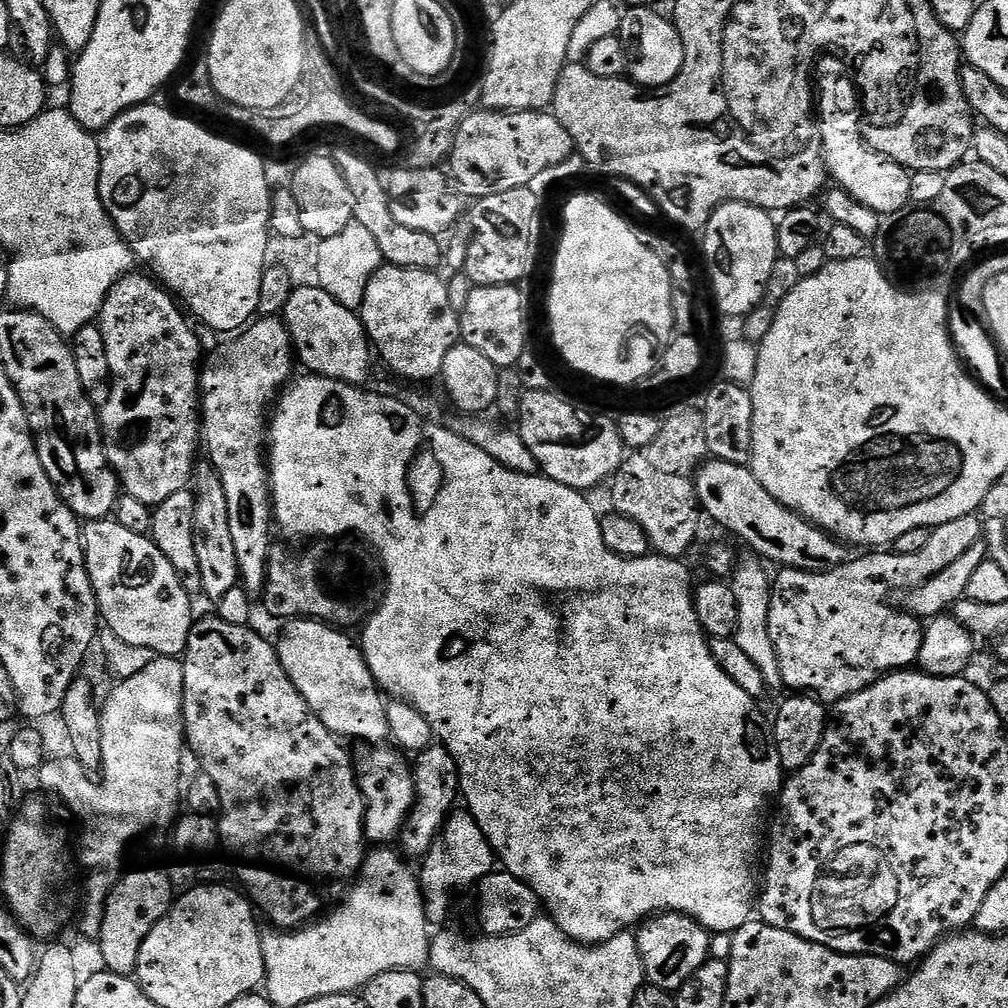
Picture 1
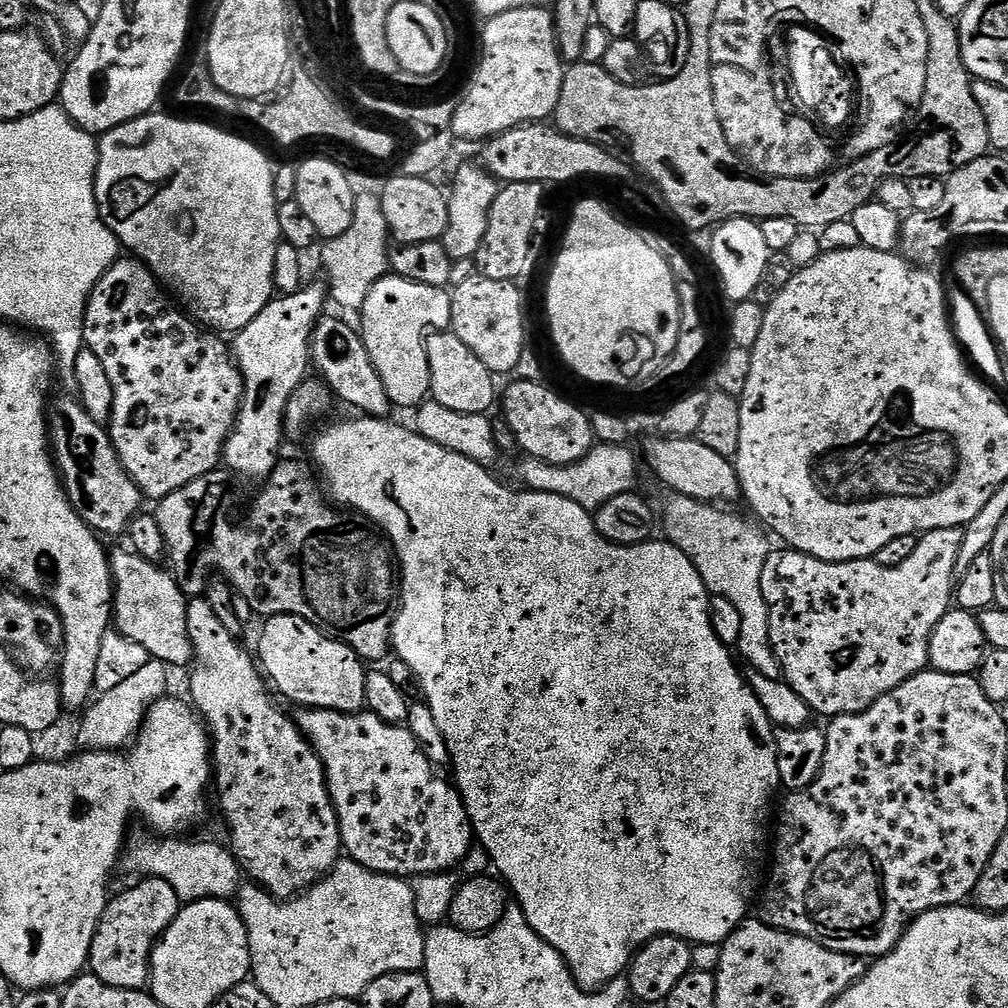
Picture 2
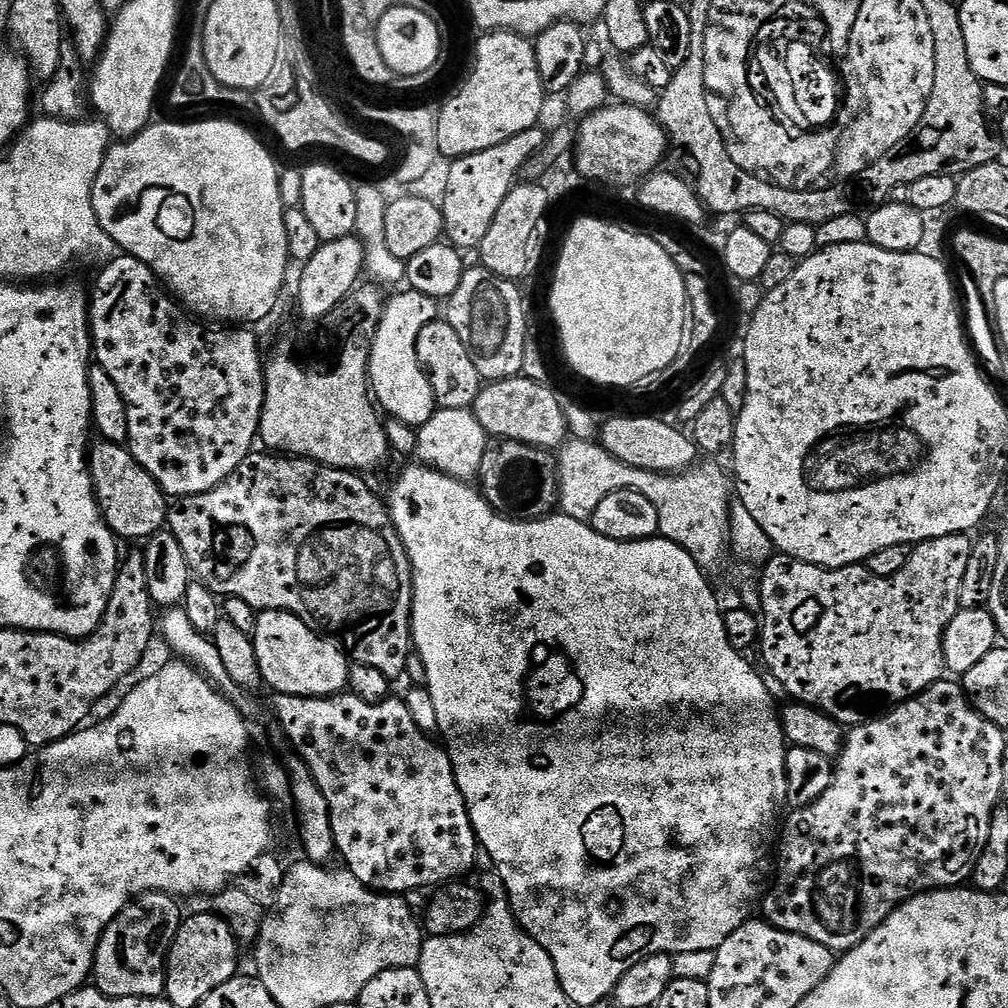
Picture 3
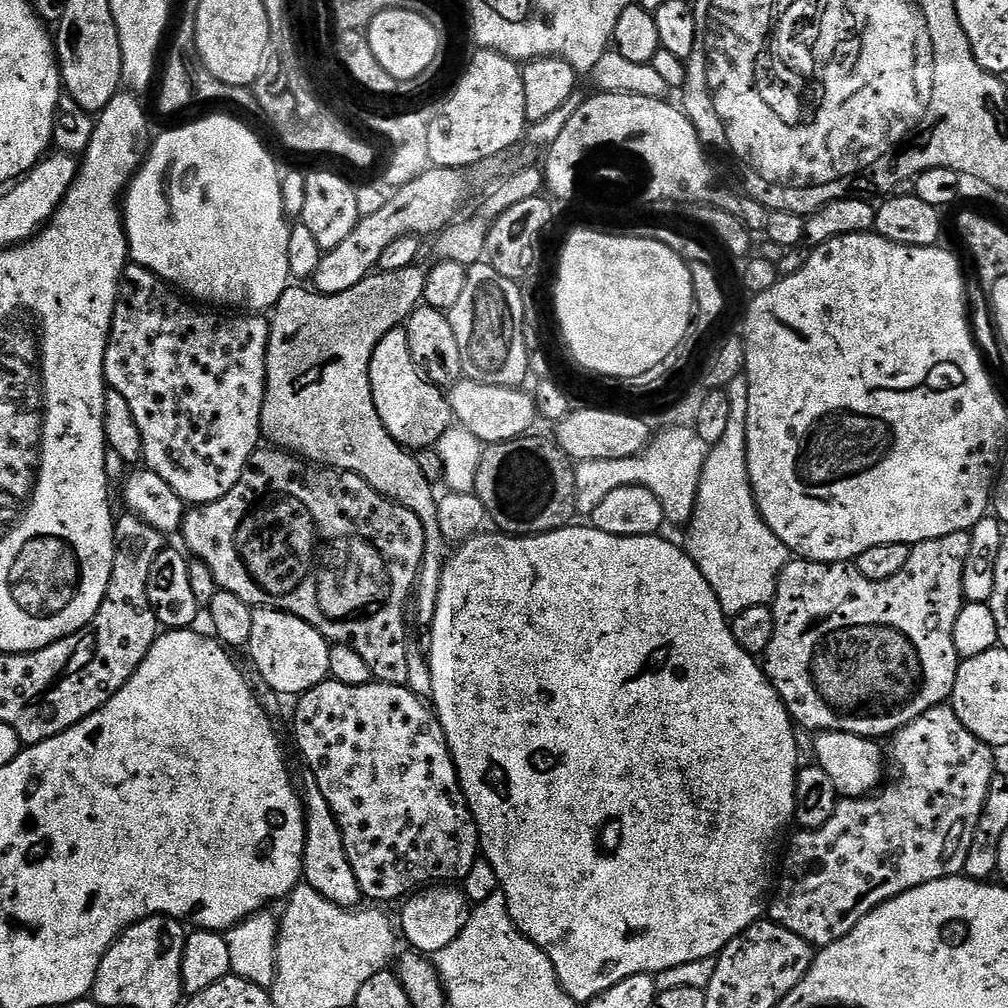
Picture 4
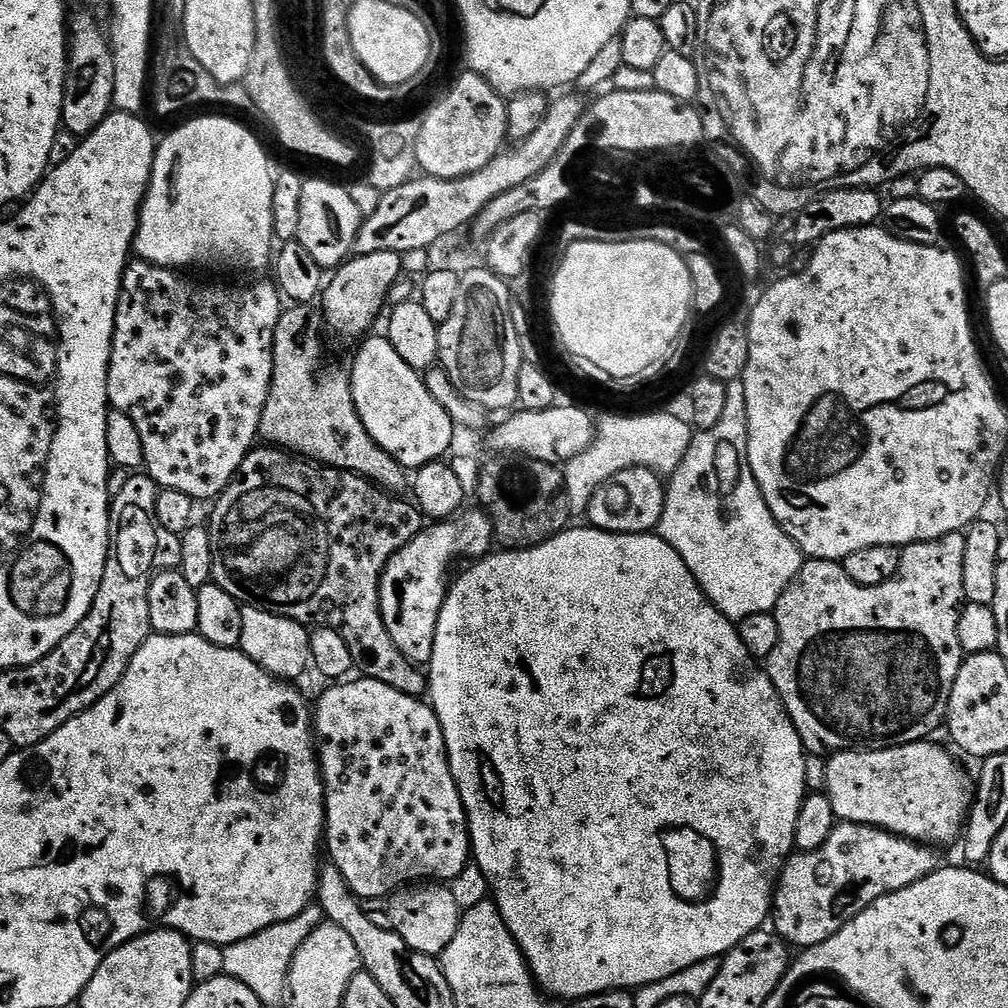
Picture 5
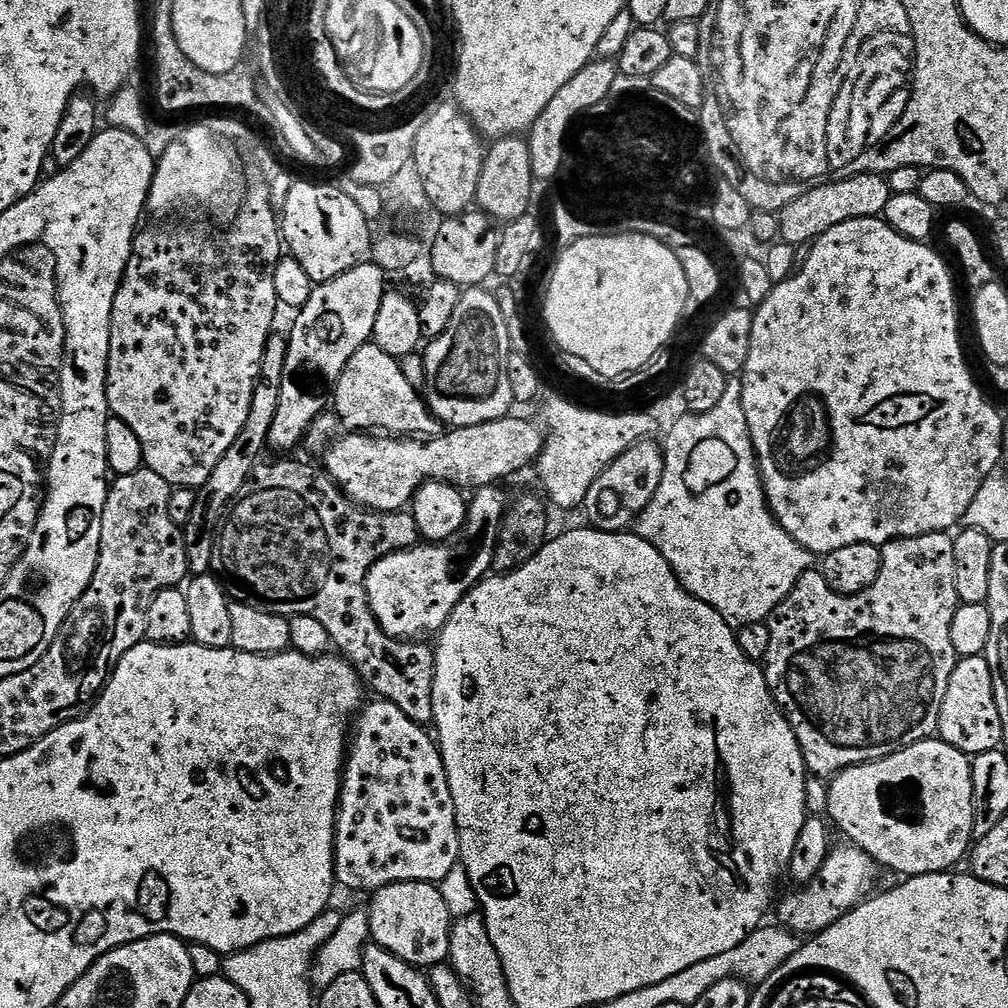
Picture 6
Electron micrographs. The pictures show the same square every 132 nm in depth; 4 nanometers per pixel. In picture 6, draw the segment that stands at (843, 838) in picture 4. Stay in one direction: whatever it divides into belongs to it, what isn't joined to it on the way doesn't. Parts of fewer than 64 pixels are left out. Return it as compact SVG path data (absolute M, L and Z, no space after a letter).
M844 842L841 848L840 845L833 847L826 862L822 862L822 870L818 870L818 874L814 874L812 880L799 885L795 889L797 892L790 893L781 902L779 923L796 934L815 934L826 930L873 891L871 888L876 880L876 871L876 861L856 844Z

